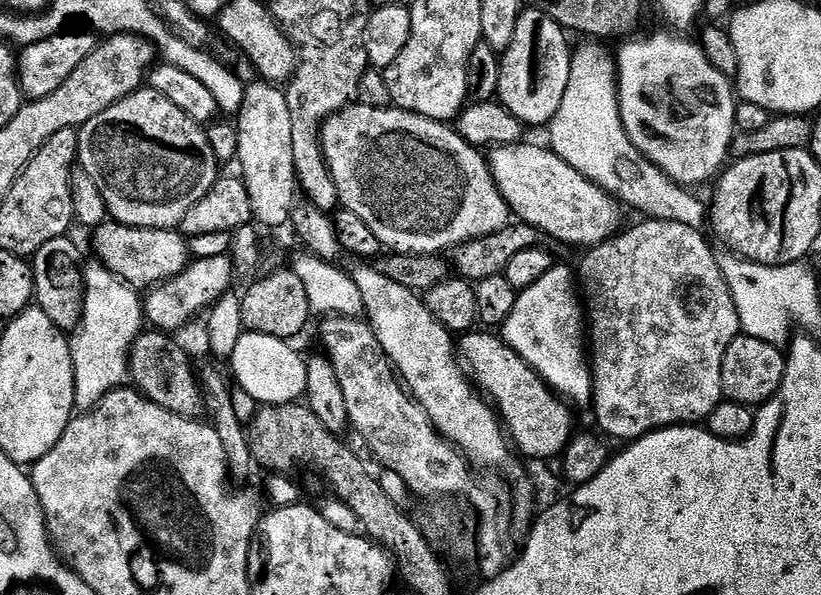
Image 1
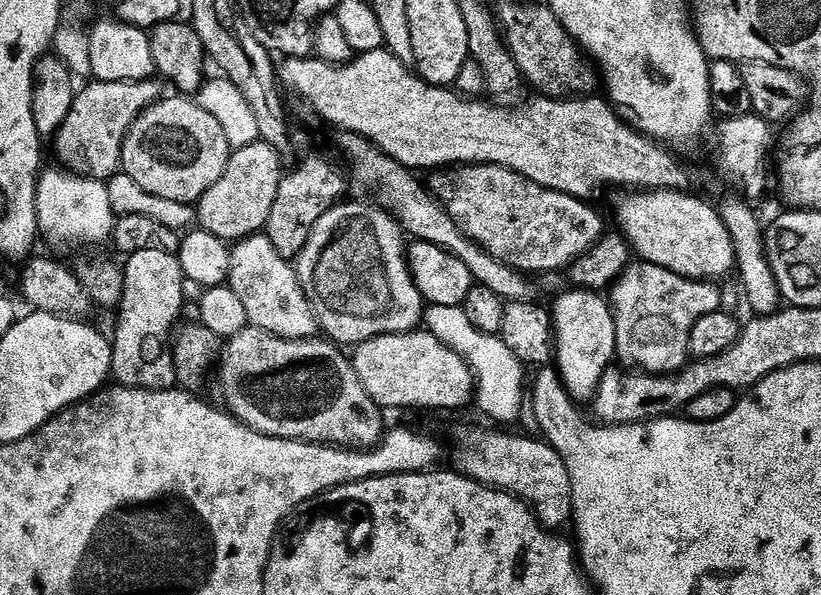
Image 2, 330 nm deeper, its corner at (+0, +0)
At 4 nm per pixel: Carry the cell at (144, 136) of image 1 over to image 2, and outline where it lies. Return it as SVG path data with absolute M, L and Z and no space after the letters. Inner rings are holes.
M172 94L169 100L161 98L151 104L132 123L122 146L120 166L127 176L134 178L134 182L142 190L146 190L146 194L195 205L196 201L202 198L202 194L206 194L206 190L210 190L210 186L214 186L214 182L222 178L229 155L225 131L219 126L217 119L208 114L195 99Z

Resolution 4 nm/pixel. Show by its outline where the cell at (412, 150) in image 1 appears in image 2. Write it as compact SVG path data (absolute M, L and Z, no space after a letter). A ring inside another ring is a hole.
M473 164L455 169L453 176L436 174L430 188L450 214L456 225L469 236L479 248L485 248L494 258L517 268L525 274L539 274L567 269L582 254L586 254L605 235L604 220L592 209L591 203L575 200L561 192L538 186L514 170L493 164Z

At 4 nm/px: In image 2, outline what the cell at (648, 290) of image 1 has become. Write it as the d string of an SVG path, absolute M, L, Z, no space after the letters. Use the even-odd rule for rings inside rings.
M633 262L610 289L610 305L616 335L616 360L625 369L667 376L689 363L690 330L698 318L721 311L715 283L691 280L662 266Z

